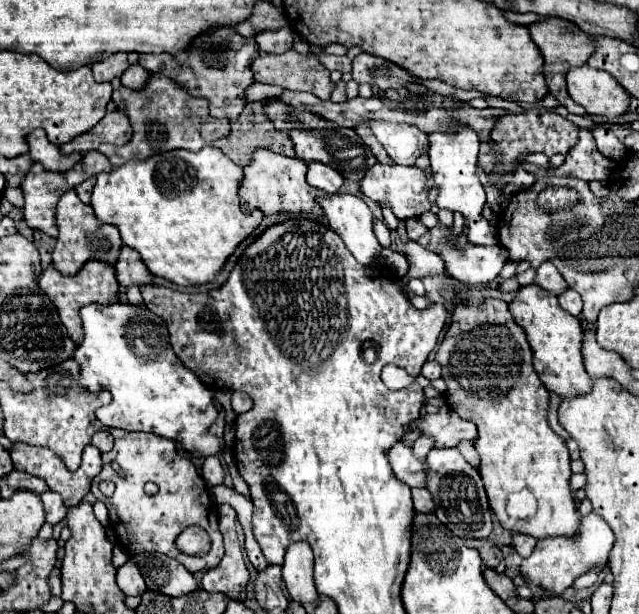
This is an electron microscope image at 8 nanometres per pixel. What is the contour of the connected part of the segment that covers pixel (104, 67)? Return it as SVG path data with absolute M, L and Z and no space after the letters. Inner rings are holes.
M113 53L111 57L97 61L91 65L95 81L111 81L113 77L121 77L121 73L129 67L127 53Z

